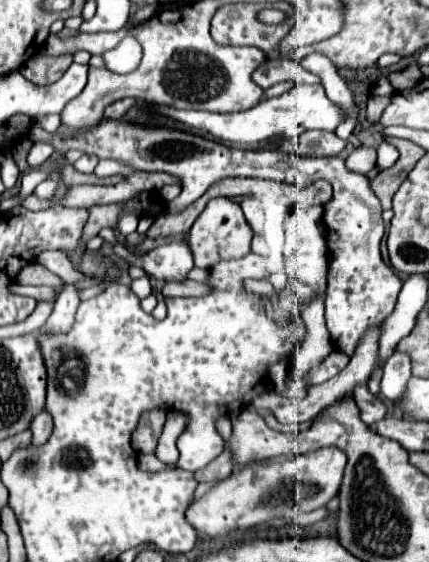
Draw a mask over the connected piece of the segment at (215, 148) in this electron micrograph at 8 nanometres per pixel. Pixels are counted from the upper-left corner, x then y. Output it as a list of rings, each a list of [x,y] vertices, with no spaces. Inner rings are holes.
[[[103,118],[89,130],[83,130],[75,136],[59,136],[45,132],[41,126],[33,124],[29,132],[31,140],[43,140],[51,144],[57,152],[67,150],[81,150],[83,154],[93,154],[97,158],[111,158],[117,160],[133,170],[155,170],[167,172],[181,180],[183,190],[181,194],[167,204],[169,212],[181,212],[189,204],[193,204],[213,182],[221,178],[265,178],[277,182],[289,182],[297,188],[307,188],[315,180],[327,180],[333,186],[333,200],[323,204],[323,224],[325,224],[325,240],[329,252],[329,288],[325,296],[325,322],[331,334],[333,346],[353,356],[359,340],[365,332],[389,312],[393,312],[393,304],[397,302],[401,280],[399,276],[383,262],[379,246],[385,232],[383,218],[381,218],[381,202],[373,196],[369,188],[369,178],[359,172],[351,172],[345,166],[343,156],[333,156],[325,160],[309,160],[309,158],[295,158],[275,150],[241,150],[229,148],[221,142],[189,134],[183,130],[173,128],[159,128],[159,126],[139,126],[127,120],[107,120]]]

